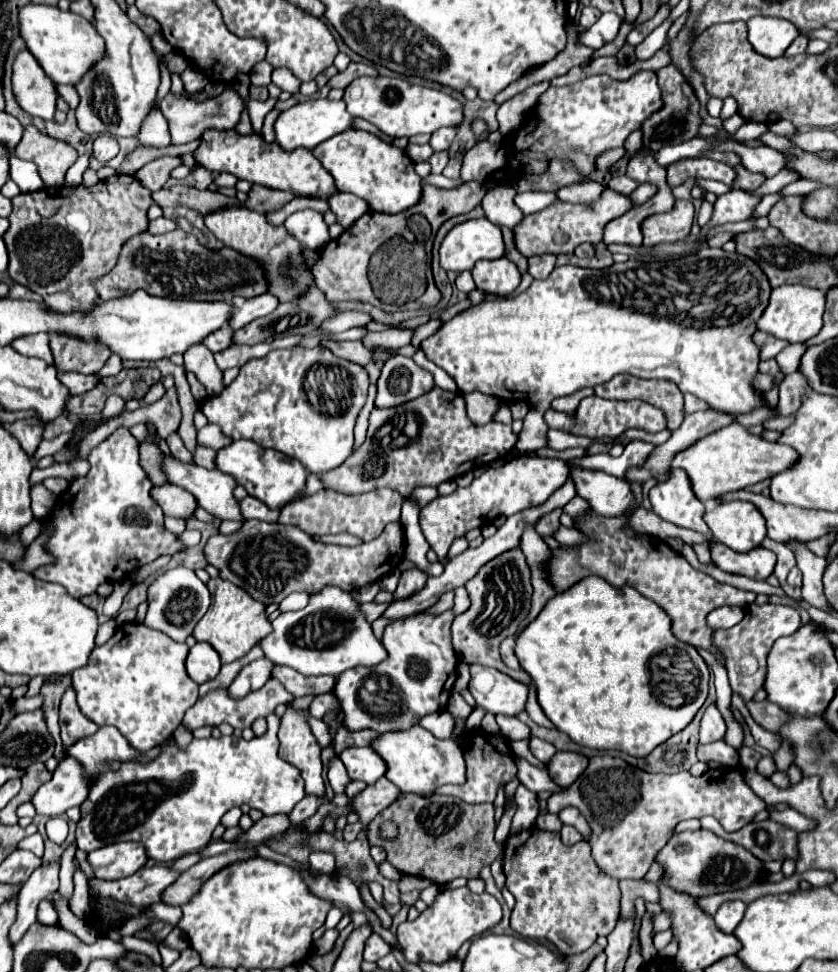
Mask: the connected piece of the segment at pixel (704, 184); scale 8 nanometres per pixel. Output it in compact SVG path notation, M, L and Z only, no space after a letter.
M697 179L696 186L706 189L707 192L713 192L717 196L725 194L731 190L731 188L726 184L723 184L715 180Z

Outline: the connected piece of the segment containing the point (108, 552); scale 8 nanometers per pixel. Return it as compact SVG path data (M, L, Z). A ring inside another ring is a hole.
M119 428L113 436L95 446L87 462L91 466L89 472L73 480L69 490L59 496L53 512L41 518L41 530L51 532L45 550L55 562L39 566L33 572L37 580L65 586L73 598L87 596L97 584L109 582L111 572L107 566L125 566L127 574L159 556L173 556L185 550L179 536L163 526L163 512L149 496L153 484L139 466L139 442L127 428ZM123 550L129 550L129 556ZM95 572L99 576L91 578Z

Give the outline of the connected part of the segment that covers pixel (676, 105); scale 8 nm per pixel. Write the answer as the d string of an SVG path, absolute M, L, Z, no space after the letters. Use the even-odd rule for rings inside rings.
M665 66L657 70L659 78L659 88L663 92L663 106L653 112L641 126L643 132L643 146L649 150L659 150L659 146L665 144L681 144L697 136L701 118L699 118L699 102L687 84L687 80L681 76L681 72L675 66ZM691 104L695 104L695 110L691 110Z

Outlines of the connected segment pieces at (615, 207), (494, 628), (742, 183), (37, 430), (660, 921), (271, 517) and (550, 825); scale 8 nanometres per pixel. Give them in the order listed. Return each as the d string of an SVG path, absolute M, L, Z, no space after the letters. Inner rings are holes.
M605 188L599 200L593 204L571 204L563 200L555 200L549 208L529 214L523 218L523 222L513 230L515 232L515 244L523 256L535 256L535 254L571 254L579 244L589 242L597 244L603 238L603 228L613 218L625 214L633 208L633 202L629 196L619 194L611 188Z
M513 548L509 552L503 552L501 556L497 556L495 560L489 560L487 564L483 564L479 568L479 572L465 584L465 588L469 590L471 596L471 608L457 616L453 620L451 626L451 634L453 634L453 648L457 652L457 656L471 664L471 662L479 662L483 666L491 666L497 668L505 674L509 674L511 678L515 678L517 682L523 682L529 686L529 696L527 696L527 704L525 710L529 714L529 718L545 728L553 728L551 720L543 714L541 706L537 704L537 692L535 686L531 682L531 676L525 670L511 670L503 664L501 656L499 656L499 644L503 642L503 638L507 638L509 634L515 634L517 624L523 622L523 618L529 612L531 606L531 570L525 562L525 556L519 548Z
M735 166L735 170L737 170L737 180L735 180L733 188L753 192L753 190L757 190L765 182L763 174L753 174L753 172L749 172L749 170L741 168L741 166Z
M35 418L3 422L3 428L7 428L7 432L19 440L19 444L27 452L27 456L33 456L39 442L43 440L43 424Z
M661 912L656 914L653 918L653 931L660 932L669 929L671 926L671 919L668 912Z
M247 496L239 502L239 510L241 510L241 516L245 520L263 520L263 522L277 522L279 518L279 510L271 510L267 508L261 500L253 498L253 496Z
M541 814L535 824L541 826L541 828L545 828L545 830L553 830L553 832L559 832L561 826L563 826L563 822L559 820L557 814Z

